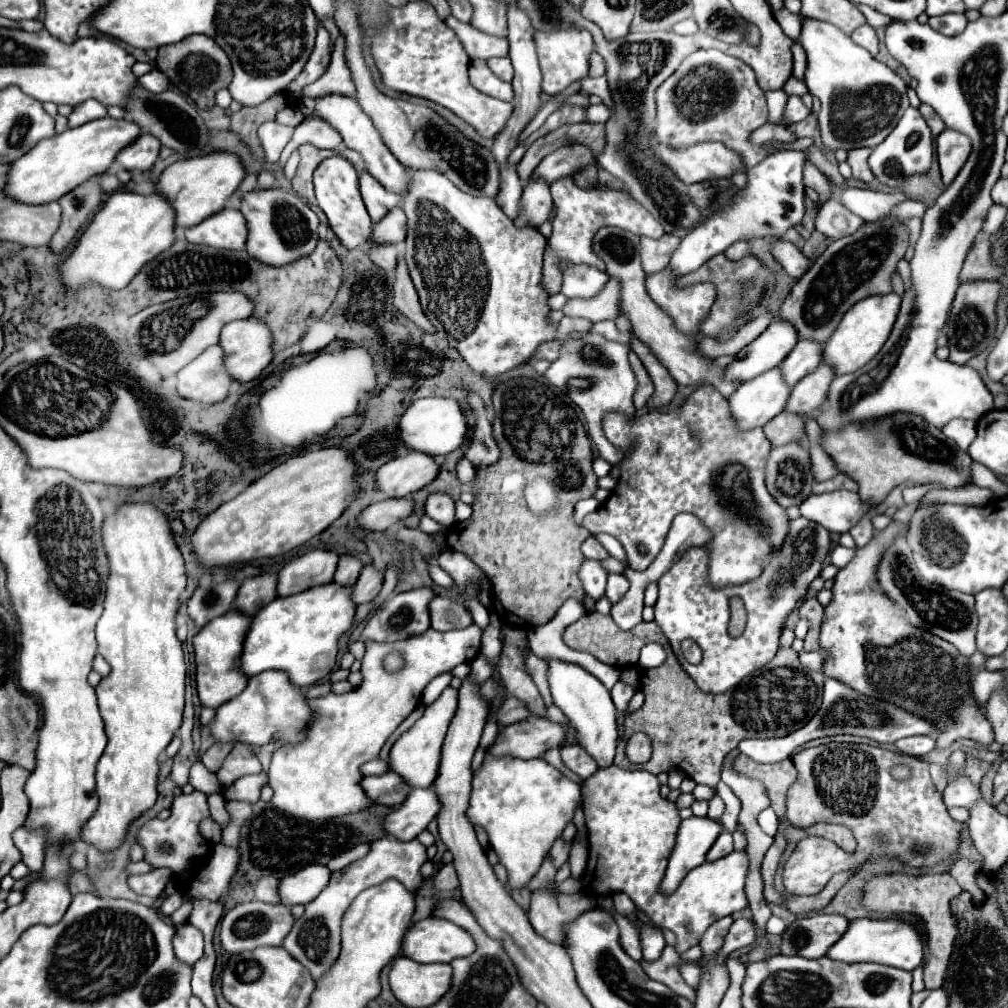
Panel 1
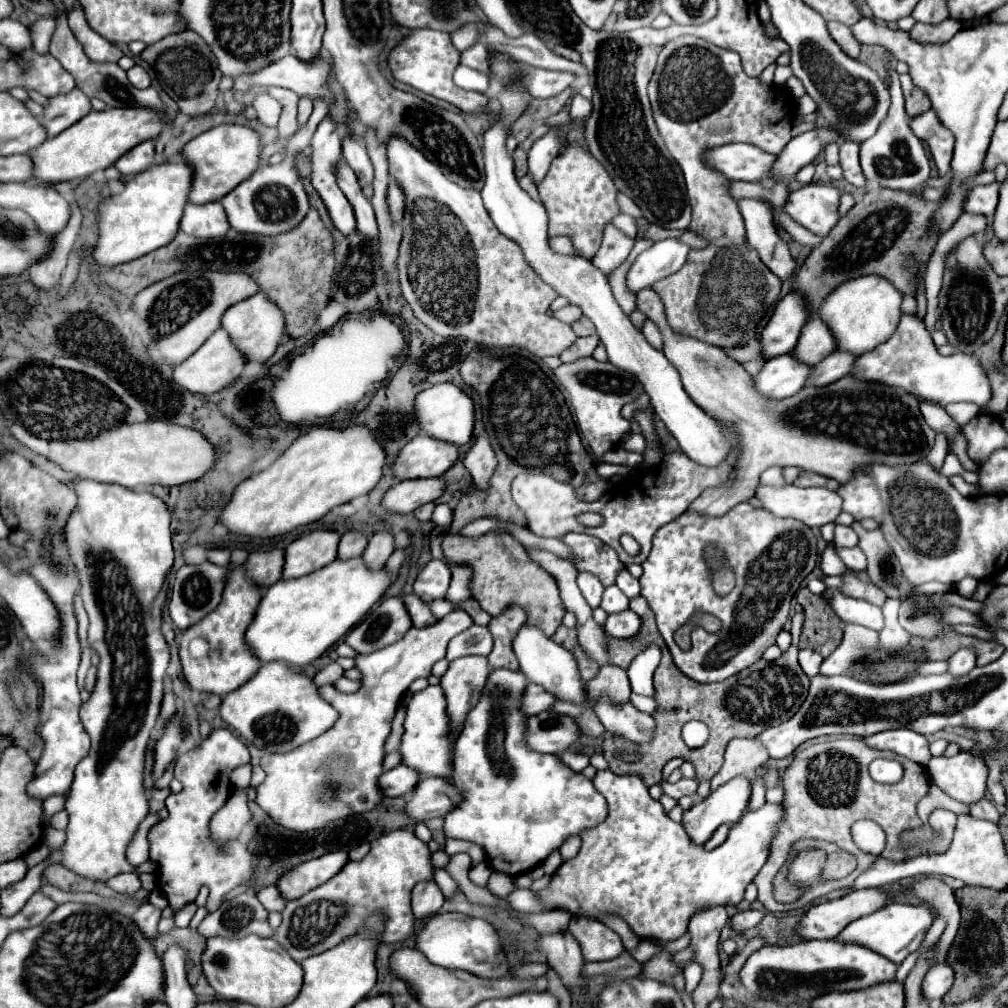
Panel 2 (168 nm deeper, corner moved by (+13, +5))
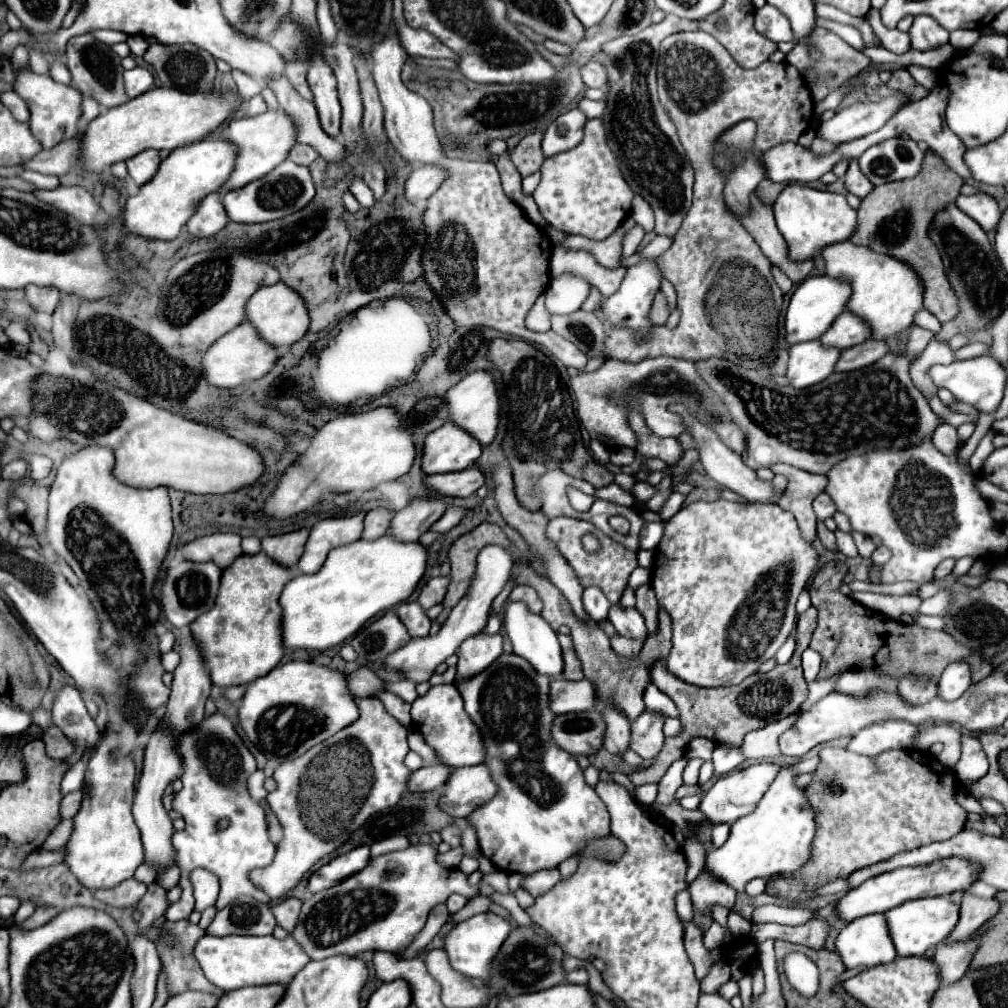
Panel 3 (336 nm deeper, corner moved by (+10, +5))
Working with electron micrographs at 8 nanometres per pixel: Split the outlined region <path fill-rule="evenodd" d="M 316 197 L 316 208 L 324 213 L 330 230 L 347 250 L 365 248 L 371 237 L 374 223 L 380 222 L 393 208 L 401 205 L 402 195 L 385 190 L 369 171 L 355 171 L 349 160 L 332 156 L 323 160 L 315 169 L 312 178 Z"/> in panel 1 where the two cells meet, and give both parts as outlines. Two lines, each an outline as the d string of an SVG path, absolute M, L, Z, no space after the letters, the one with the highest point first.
M332 156L317 166L312 178L315 185L316 208L324 213L330 230L347 250L365 248L374 226L362 200L359 177L359 173L355 171L349 160L340 156Z
M361 171L359 175L362 200L373 223L380 222L393 208L400 207L402 195L385 190L384 186L369 175L369 171Z

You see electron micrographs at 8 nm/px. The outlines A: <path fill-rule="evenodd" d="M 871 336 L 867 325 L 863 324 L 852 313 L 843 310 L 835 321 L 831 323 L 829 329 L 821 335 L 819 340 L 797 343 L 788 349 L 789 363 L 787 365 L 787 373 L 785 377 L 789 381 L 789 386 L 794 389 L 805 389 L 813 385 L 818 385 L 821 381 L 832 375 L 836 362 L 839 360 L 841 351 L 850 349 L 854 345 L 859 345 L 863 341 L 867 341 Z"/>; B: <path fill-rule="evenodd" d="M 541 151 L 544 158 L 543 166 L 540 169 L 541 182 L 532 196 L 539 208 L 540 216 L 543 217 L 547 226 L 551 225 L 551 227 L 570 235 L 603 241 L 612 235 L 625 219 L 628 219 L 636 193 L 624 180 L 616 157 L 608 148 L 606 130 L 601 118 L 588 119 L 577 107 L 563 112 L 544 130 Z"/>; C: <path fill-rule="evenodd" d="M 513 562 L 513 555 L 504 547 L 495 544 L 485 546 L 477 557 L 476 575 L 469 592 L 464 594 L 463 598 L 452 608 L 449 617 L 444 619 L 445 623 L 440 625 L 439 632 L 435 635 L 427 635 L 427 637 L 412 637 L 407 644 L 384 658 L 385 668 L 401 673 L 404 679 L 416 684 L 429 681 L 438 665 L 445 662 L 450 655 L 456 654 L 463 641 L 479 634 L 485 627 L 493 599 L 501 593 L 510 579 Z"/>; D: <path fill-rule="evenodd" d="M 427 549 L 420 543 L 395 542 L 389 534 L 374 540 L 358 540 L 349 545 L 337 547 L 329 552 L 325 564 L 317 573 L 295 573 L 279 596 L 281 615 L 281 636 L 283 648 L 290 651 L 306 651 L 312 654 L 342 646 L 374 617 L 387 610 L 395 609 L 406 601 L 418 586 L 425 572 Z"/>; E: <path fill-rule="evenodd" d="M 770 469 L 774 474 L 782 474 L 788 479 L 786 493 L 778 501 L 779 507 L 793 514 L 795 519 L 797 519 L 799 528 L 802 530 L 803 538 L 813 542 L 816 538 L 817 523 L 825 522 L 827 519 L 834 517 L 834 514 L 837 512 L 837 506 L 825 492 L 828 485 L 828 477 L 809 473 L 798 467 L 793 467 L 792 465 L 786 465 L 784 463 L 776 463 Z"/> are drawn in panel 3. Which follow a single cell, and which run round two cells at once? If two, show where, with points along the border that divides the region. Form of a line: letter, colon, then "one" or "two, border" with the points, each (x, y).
A: two, border (819, 340), (822, 345), (837, 348), (840, 351)
B: two, border (588, 119), (584, 123), (583, 134), (575, 146), (544, 159)
C: one
D: one
E: two, border (824, 492), (821, 492), (811, 504), (812, 511), (818, 521)

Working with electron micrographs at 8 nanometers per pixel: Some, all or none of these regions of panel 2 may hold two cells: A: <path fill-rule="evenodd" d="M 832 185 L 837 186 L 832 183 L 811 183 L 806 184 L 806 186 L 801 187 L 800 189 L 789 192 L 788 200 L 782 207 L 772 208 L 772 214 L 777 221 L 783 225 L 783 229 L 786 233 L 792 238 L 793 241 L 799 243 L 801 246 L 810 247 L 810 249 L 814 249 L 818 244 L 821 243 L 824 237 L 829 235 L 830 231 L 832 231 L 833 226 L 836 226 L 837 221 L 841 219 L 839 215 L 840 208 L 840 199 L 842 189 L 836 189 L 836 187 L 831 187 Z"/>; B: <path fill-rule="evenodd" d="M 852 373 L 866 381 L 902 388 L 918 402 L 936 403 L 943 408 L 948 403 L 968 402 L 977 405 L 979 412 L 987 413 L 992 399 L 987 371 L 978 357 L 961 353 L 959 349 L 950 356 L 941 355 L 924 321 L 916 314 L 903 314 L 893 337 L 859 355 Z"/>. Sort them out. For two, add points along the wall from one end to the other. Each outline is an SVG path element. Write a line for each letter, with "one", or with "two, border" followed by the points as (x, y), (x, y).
A: two, border (777, 209), (788, 215), (797, 224), (804, 226), (822, 238)
B: one

